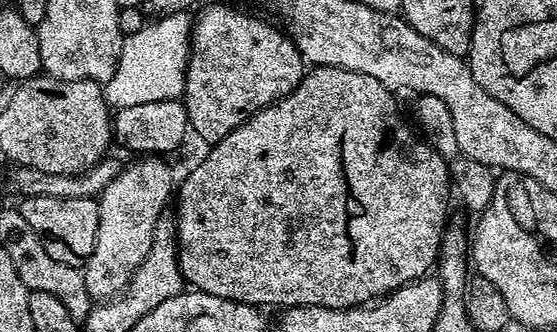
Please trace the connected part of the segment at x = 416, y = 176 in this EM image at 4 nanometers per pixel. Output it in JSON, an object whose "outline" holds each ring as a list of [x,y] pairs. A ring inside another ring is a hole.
{"outline":[[[315,66],[304,75],[303,80],[293,91],[285,98],[273,102],[269,106],[262,108],[260,112],[253,113],[244,124],[234,128],[229,134],[225,134],[221,139],[214,141],[207,152],[207,157],[188,174],[177,188],[177,200],[179,196],[179,216],[177,215],[177,247],[179,249],[179,269],[183,271],[183,279],[192,289],[213,294],[217,298],[226,300],[236,300],[242,304],[254,304],[264,306],[263,304],[276,304],[279,310],[297,308],[304,304],[309,306],[321,306],[322,308],[357,308],[370,305],[384,296],[390,296],[391,293],[404,288],[414,280],[424,279],[436,267],[436,260],[439,257],[439,247],[442,244],[442,236],[449,225],[447,219],[447,199],[453,196],[453,183],[448,172],[448,161],[441,154],[428,144],[426,139],[417,137],[411,133],[409,125],[403,121],[403,116],[399,113],[399,104],[395,101],[396,93],[392,89],[386,88],[377,78],[369,74],[357,74],[357,70],[345,70],[344,68],[324,68]]]}

